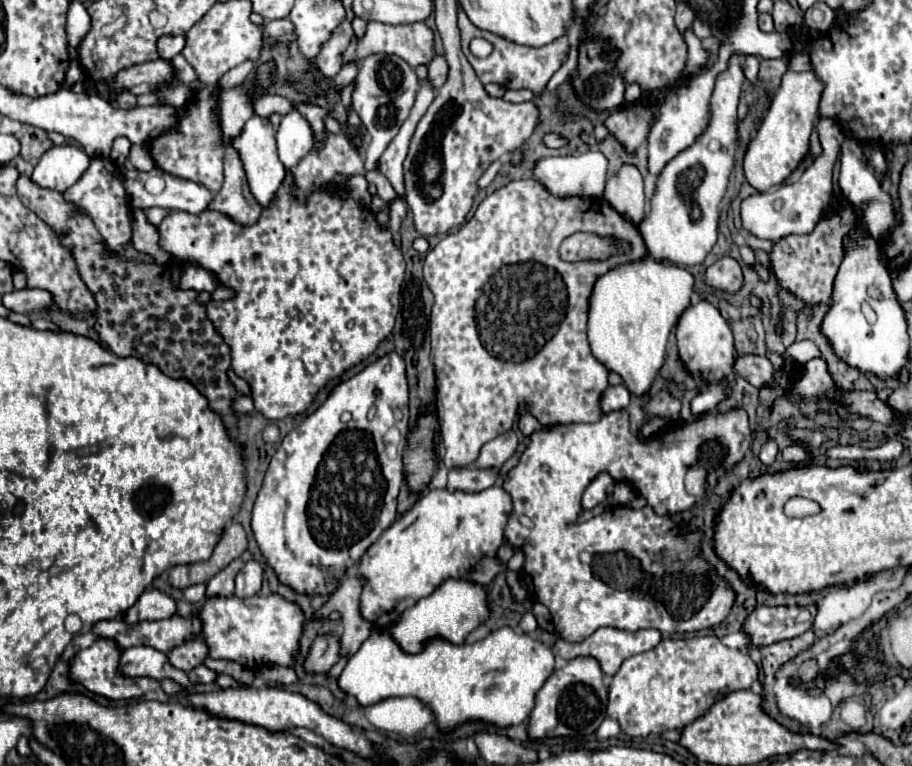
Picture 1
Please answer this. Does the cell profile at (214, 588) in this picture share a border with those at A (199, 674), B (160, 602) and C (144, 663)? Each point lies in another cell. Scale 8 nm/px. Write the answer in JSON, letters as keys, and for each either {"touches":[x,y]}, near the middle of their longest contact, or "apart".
{"A":"apart","B":"apart","C":"apart"}

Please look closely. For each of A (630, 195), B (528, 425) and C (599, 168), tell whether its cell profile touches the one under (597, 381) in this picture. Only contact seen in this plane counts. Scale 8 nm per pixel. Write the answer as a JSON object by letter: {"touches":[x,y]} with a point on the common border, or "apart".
{"A":{"touches":[619,213]},"B":{"touches":[533,416]},"C":{"touches":[565,197]}}

